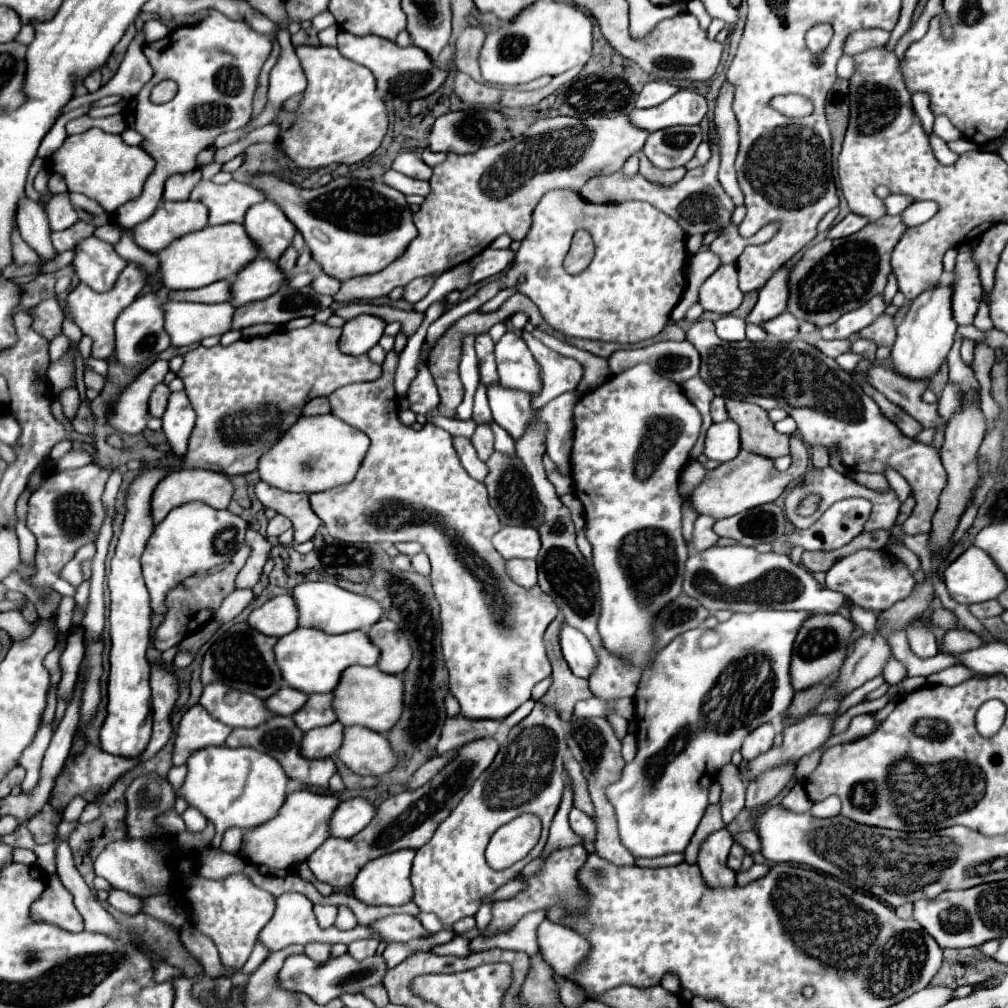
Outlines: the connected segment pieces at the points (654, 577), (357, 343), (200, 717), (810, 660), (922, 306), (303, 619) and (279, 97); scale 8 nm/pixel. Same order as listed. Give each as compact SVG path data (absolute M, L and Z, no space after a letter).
M639 363L591 393L575 405L575 443L571 453L571 473L575 495L585 507L587 539L593 545L593 567L601 583L599 633L603 645L631 665L649 667L653 657L651 627L655 615L681 593L683 569L689 557L681 535L681 505L677 493L679 475L689 453L699 439L701 415L683 395L681 387Z
M359 315L345 323L343 335L339 339L339 349L345 355L359 357L375 347L383 335L385 323L373 315Z
M193 705L179 721L173 745L173 765L183 765L189 753L201 747L223 745L231 731L229 725L213 719L201 705Z
M811 613L805 619L805 625L801 625L797 639L793 643L793 655L791 655L791 685L793 689L805 689L813 683L823 681L829 677L829 673L837 671L849 649L849 637L853 635L853 625L847 617L839 613Z
M935 285L911 301L909 311L897 325L897 339L891 349L891 361L897 373L915 379L935 375L939 365L945 361L957 333L951 299L953 299L953 285Z
M307 581L307 583L297 585L291 591L291 597L297 603L299 625L323 629L325 633L345 633L345 631L355 631L355 629L363 629L363 627L367 629L381 619L381 607L377 605L377 601L373 601L371 597L349 593L333 583Z
M287 27L279 31L277 41L279 41L279 47L281 47L281 55L279 55L275 67L271 69L269 103L263 109L263 113L257 119L251 121L249 125L251 130L271 123L275 119L275 113L283 105L283 101L287 101L293 95L303 93L305 87L307 87L307 77L305 77L305 71L301 67L297 53L295 53L295 47L291 43L291 35L287 33Z

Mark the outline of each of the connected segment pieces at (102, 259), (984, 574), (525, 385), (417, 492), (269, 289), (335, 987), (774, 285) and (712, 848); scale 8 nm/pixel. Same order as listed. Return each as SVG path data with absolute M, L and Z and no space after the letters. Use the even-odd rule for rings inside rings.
M87 237L75 247L75 273L81 283L97 293L113 289L117 275L121 275L125 265L127 261L115 253L113 245L99 241L97 237Z
M975 545L943 571L943 581L949 595L963 605L995 599L1007 589L1005 575L993 559Z
M507 331L501 337L495 345L495 357L501 385L521 389L531 399L541 393L541 365L537 365L529 347L517 333Z
M389 351L387 359L383 363L383 375L381 375L381 379L371 381L371 383L345 385L345 387L333 391L333 395L329 395L331 413L335 417L339 417L341 421L345 421L345 423L361 429L363 433L367 433L367 437L371 439L371 445L369 445L369 453L365 455L365 461L361 463L361 469L357 471L357 477L349 485L341 485L341 487L327 489L327 491L321 491L321 493L311 493L309 495L309 505L315 511L315 515L323 521L323 525L329 531L329 535L335 537L335 539L339 539L339 541L343 541L343 543L383 543L383 541L387 541L387 543L399 543L399 541L415 541L415 543L423 545L423 551L431 559L431 569L433 569L431 583L433 583L433 591L435 591L435 597L437 597L439 605L441 605L441 641L443 641L445 667L449 671L449 691L457 697L457 701L461 705L461 713L465 717L469 717L469 719L503 719L509 713L513 713L519 705L523 705L527 699L531 699L531 689L533 689L535 683L539 683L541 679L549 677L551 665L549 665L547 655L545 655L543 633L545 633L547 625L557 617L559 609L557 609L555 601L547 593L541 591L539 585L535 585L533 589L521 589L505 573L505 561L493 549L493 543L491 543L491 537L501 529L499 527L499 517L489 507L485 485L479 483L479 481L475 481L475 479L471 479L469 473L463 469L463 465L461 465L461 461L457 457L457 451L453 449L451 435L447 431L443 431L441 427L437 427L437 425L423 425L419 431L415 431L411 427L405 427L399 421L399 417L397 417L397 401L395 401L395 391L393 391L393 373L395 373L395 367L397 367L397 359L399 359L399 355L393 353L393 351Z
M257 257L247 263L233 279L229 279L229 303L237 309L241 305L261 301L283 287L287 275L283 275L277 263Z
M349 953L341 955L341 957L331 957L325 963L317 963L311 961L309 957L301 955L289 955L283 963L283 969L279 971L279 985L289 989L289 991L297 991L297 993L305 993L309 995L315 1003L325 1005L327 1001L341 997L343 993L363 993L363 989L367 987L375 987L381 985L387 973L387 963L383 959L383 955L375 953L371 957L365 957L363 961L353 959Z
M785 265L765 283L765 287L759 291L757 305L745 319L747 325L763 325L765 321L769 321L785 311L787 295L789 295L789 291L787 291L789 271L791 271L791 267Z
M727 829L711 833L701 843L697 865L709 887L733 887L735 885L735 873L731 873L731 869L725 863L725 857L729 855L731 845L733 845L733 837Z

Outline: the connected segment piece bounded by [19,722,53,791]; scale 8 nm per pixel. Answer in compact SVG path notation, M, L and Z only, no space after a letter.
M53 722L49 725L42 725L32 743L20 757L19 765L26 770L25 779L21 784L22 791L31 791L39 780L41 762L53 735L52 726Z

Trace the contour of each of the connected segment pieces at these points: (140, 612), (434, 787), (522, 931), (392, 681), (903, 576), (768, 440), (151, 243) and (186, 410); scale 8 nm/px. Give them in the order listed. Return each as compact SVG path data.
M153 469L141 473L129 487L127 497L127 515L123 521L123 529L117 541L117 551L111 559L109 569L109 589L111 589L111 669L109 669L109 703L107 703L107 719L101 727L101 747L107 753L135 759L139 757L151 737L151 689L149 689L149 673L151 665L145 657L149 647L149 631L151 631L151 599L147 585L141 573L141 553L145 551L147 539L153 533L149 501L157 483L167 475L165 469Z
M485 737L485 739L465 743L457 751L451 751L451 761L429 783L425 783L423 787L419 787L407 795L399 793L399 795L385 799L379 805L373 821L363 831L359 831L355 837L325 839L317 847L317 851L313 851L313 855L307 859L315 877L337 889L343 885L351 885L355 881L357 873L361 871L361 867L365 863L369 863L371 859L377 859L381 855L387 855L387 853L393 853L399 849L407 849L407 847L409 849L423 847L433 837L439 823L443 819L447 819L449 813L457 807L457 803L463 799L463 795L475 783L475 779L493 763L497 749L499 749L499 743L495 737Z
M537 909L519 919L519 923L509 931L492 937L479 936L471 940L472 952L479 952L493 948L512 951L525 951L529 957L539 955L539 945L535 937L537 925L545 919L545 911Z
M377 667L345 669L341 673L341 685L333 689L333 711L341 725L363 725L377 733L387 733L401 717L403 709L403 679L399 675L387 675Z
M861 549L853 555L837 561L833 565L833 569L827 571L827 589L853 597L851 599L853 603L857 603L863 609L873 609L873 611L889 609L889 605L895 605L903 597L909 597L909 593L913 593L915 583L917 581L913 579L913 575L905 567L905 563L883 549L881 551Z
M727 399L725 407L729 419L739 425L741 449L769 459L789 454L789 437L775 431L765 409L733 399Z
M165 201L153 217L133 227L133 239L149 253L165 249L173 239L179 239L191 231L199 231L207 225L209 211L197 201Z
M171 393L167 411L163 415L163 433L177 455L185 455L189 437L195 427L195 413L185 393Z

